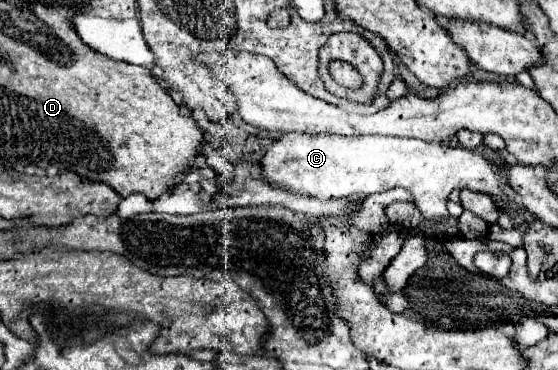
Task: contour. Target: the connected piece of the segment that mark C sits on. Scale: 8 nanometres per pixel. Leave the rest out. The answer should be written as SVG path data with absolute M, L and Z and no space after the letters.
M284 134L282 138L274 140L268 152L262 158L262 174L268 182L292 190L292 192L302 192L312 198L360 198L360 196L370 196L376 192L390 190L394 186L406 188L412 198L416 208L422 212L424 218L442 218L440 224L436 226L420 226L426 234L450 234L459 235L458 218L448 216L446 202L448 194L454 188L468 188L484 194L494 194L502 196L502 184L504 174L500 168L494 172L494 164L490 164L482 154L466 150L462 146L452 148L448 142L438 144L438 142L422 142L414 138L390 138L390 136L358 136L358 138L338 138L332 134L322 134L322 136L308 136L308 134Z

